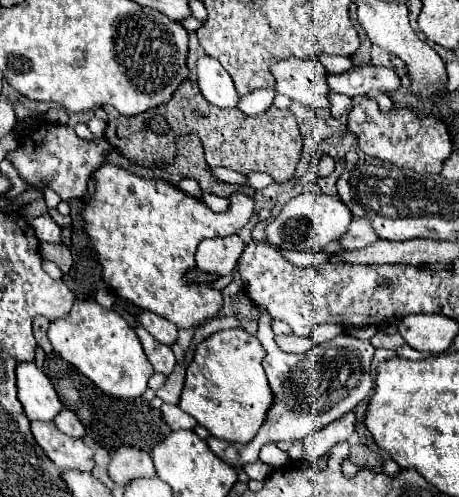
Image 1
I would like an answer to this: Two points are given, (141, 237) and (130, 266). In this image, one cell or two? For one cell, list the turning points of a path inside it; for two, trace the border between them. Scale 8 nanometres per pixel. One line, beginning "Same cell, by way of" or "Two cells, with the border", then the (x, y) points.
Same cell, by way of (137, 251)

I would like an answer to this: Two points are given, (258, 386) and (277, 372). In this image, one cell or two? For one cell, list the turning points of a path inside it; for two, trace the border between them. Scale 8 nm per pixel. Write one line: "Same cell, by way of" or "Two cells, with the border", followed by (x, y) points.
Two cells, with the border (262, 426), (268, 410), (274, 405), (274, 393), (270, 388), (270, 383), (263, 367), (265, 350), (257, 339)

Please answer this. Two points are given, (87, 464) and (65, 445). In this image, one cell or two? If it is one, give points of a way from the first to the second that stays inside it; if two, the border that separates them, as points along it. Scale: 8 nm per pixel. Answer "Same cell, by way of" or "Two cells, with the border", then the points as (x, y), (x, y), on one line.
Same cell, by way of (76, 454)

